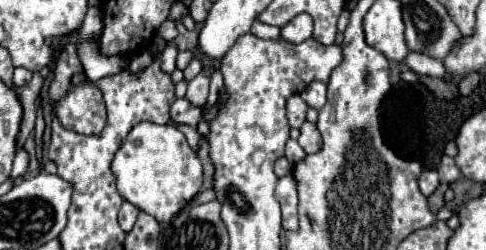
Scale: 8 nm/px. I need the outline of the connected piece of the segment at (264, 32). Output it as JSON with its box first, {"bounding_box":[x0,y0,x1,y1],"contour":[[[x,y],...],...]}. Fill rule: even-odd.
{"bounding_box":[252,21,280,39],"contour":[[[254,21],[252,33],[256,37],[260,37],[260,39],[280,39],[280,29],[278,27],[272,27],[272,25],[266,25],[262,21]]]}

